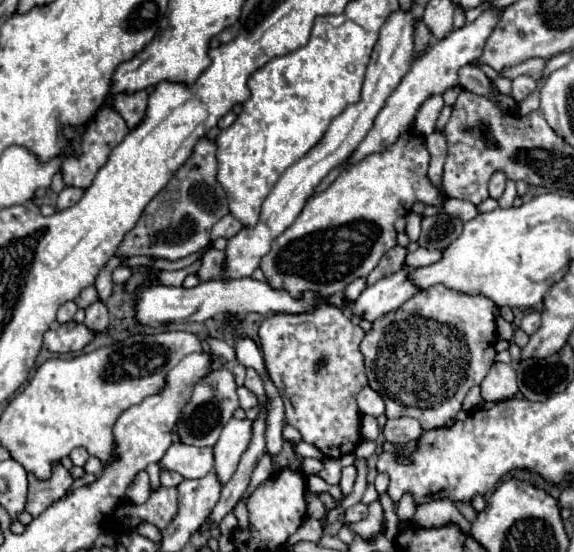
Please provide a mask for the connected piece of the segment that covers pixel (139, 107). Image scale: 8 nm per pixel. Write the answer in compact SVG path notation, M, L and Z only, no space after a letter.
M138 90L134 94L112 94L112 106L114 110L120 112L120 116L126 120L128 128L138 126L138 122L144 118L146 106L148 106L148 92L146 90Z

